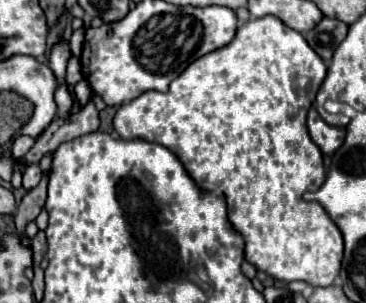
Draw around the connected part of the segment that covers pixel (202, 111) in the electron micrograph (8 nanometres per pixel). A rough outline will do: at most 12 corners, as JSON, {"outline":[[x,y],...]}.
{"outline":[[277,16],[113,120],[221,188],[245,260],[331,286],[303,200],[327,66]]}

